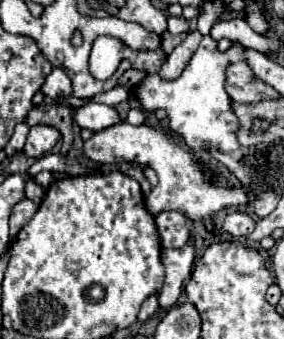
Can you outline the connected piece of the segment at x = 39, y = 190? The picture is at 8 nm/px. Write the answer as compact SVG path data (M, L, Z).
M29 180L27 182L27 186L25 186L25 197L29 198L29 200L33 200L35 204L39 205L44 197L45 190L42 186L37 186L33 180Z

